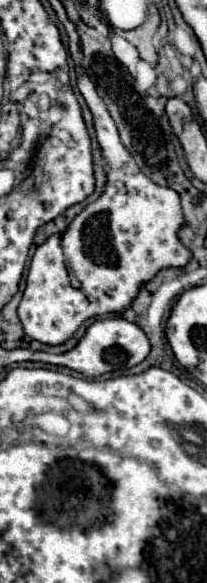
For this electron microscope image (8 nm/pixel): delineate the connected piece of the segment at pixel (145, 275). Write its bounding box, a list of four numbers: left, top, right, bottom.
[18,64,190,346]

